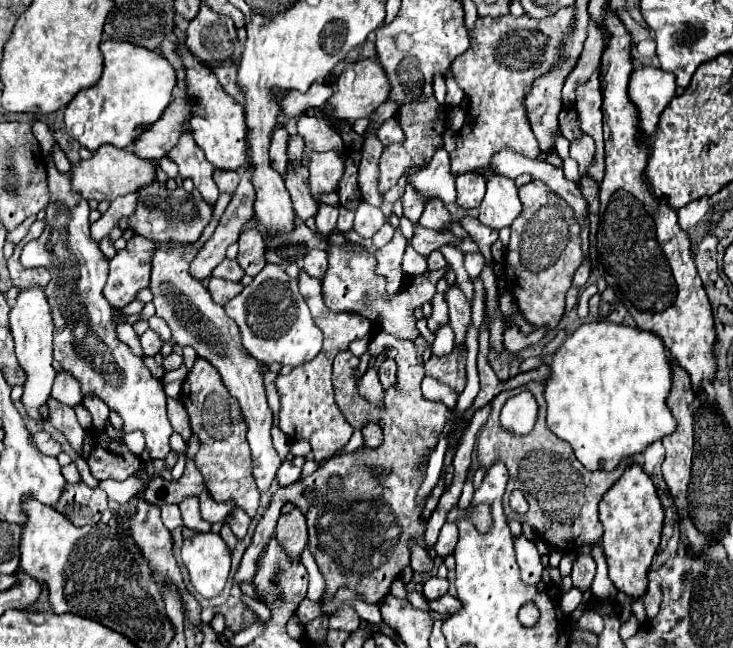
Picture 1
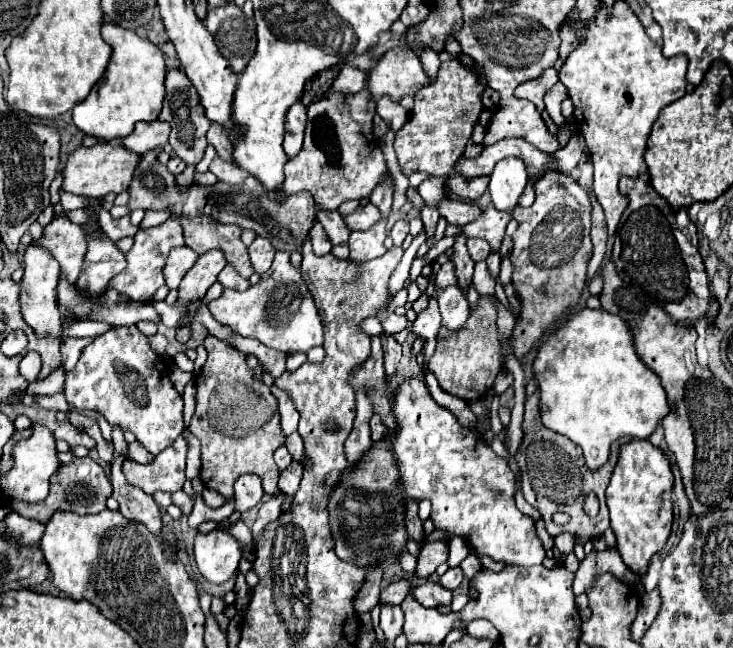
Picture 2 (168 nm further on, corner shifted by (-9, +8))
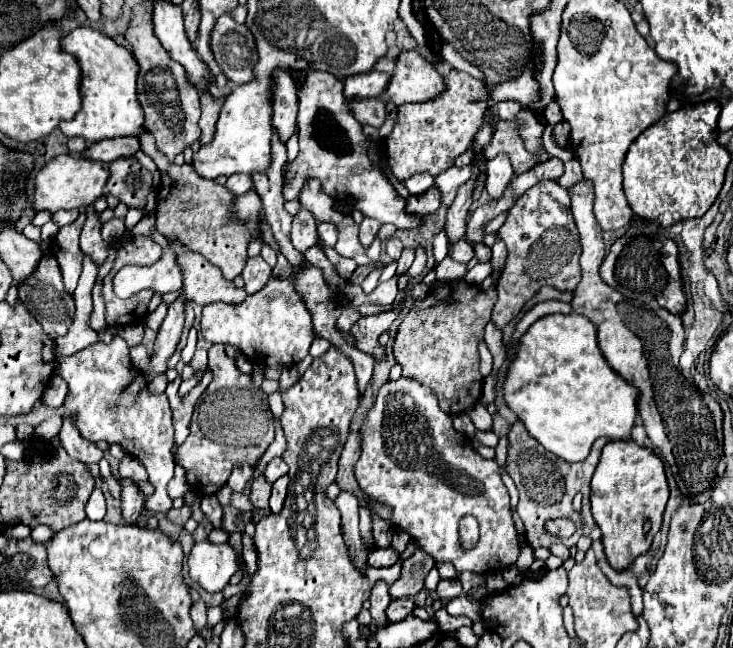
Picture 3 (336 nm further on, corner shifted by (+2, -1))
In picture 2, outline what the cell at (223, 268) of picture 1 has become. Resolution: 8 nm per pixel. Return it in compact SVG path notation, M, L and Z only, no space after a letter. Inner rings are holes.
M196 217L196 219L184 219L180 221L184 227L184 239L186 245L192 247L198 255L210 251L210 249L222 249L226 255L226 261L242 275L250 277L254 273L254 267L248 257L248 249L240 239L242 229L236 225L222 225L208 217Z

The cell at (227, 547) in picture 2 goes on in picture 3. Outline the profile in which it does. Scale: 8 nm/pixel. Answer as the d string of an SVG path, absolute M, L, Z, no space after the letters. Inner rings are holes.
M201 542L195 544L189 554L189 576L207 592L221 592L231 576L239 570L237 554L229 544L211 544ZM219 562L221 562L221 578L219 578Z

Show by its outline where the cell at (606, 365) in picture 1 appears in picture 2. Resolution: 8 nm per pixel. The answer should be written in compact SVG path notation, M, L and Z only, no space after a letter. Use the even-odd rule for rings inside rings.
M582 309L580 313L572 315L556 333L552 333L538 351L534 361L534 377L538 379L540 389L542 423L580 445L590 469L598 469L608 461L610 447L616 439L624 435L648 439L656 425L670 413L666 391L658 375L646 367L636 353L630 325L618 315L606 313L602 309Z

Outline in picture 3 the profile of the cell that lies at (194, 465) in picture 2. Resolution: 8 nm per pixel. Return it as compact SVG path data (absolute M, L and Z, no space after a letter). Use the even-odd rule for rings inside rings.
M207 372L207 374L203 376L203 380L201 380L187 396L179 396L181 378L169 382L165 394L167 394L167 398L169 398L171 412L173 412L173 426L175 426L175 442L177 442L177 446L181 446L183 440L189 436L189 422L191 422L193 406L195 406L197 398L205 392L205 388L211 384L211 380L213 380L213 374Z

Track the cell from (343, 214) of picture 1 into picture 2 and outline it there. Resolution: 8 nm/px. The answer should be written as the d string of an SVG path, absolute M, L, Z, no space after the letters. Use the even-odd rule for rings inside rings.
M175 247L171 249L166 261L166 271L164 271L165 284L168 289L178 289L180 279L184 273L190 269L190 265L198 259L198 253L190 247Z

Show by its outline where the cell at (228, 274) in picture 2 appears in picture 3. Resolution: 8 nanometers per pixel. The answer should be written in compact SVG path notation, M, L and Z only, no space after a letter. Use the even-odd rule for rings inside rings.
M167 238L167 242L175 252L177 266L183 272L183 292L189 300L197 304L241 304L247 298L243 288L237 288L231 280L225 280L221 270L201 254L185 248L177 238Z

